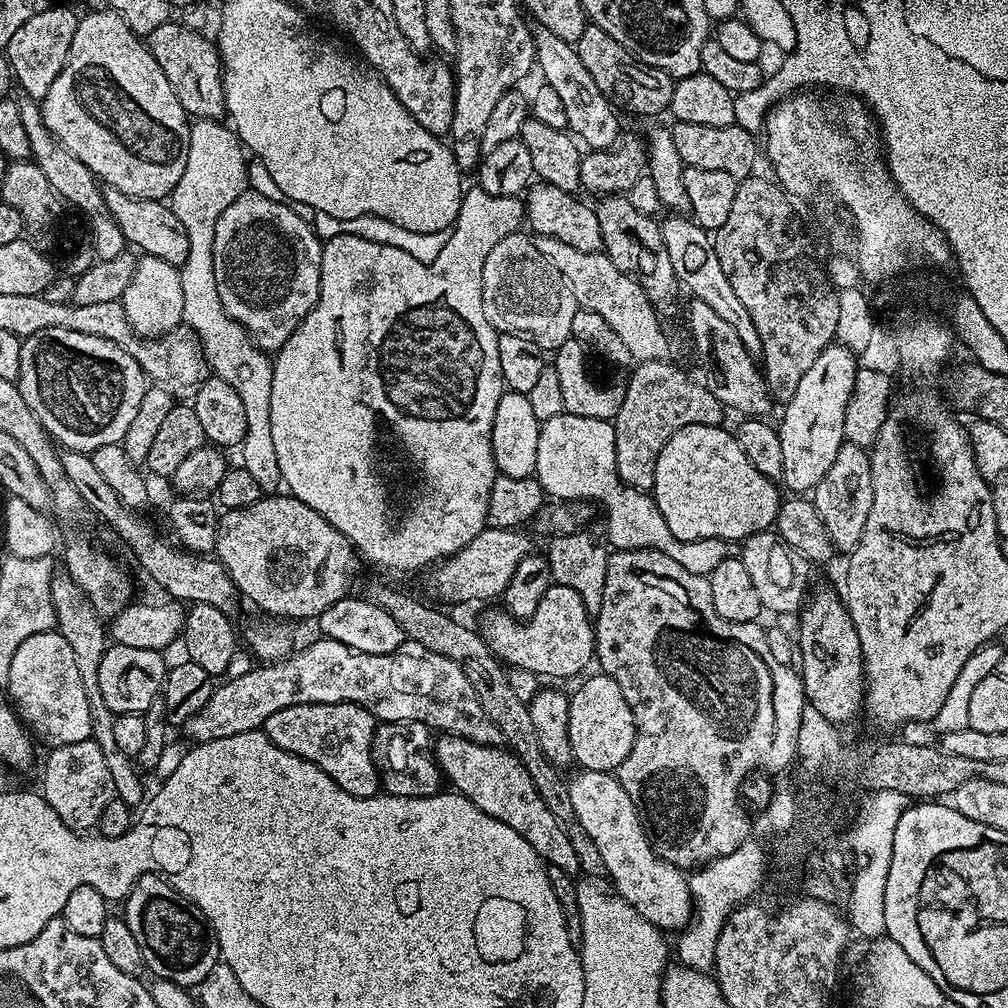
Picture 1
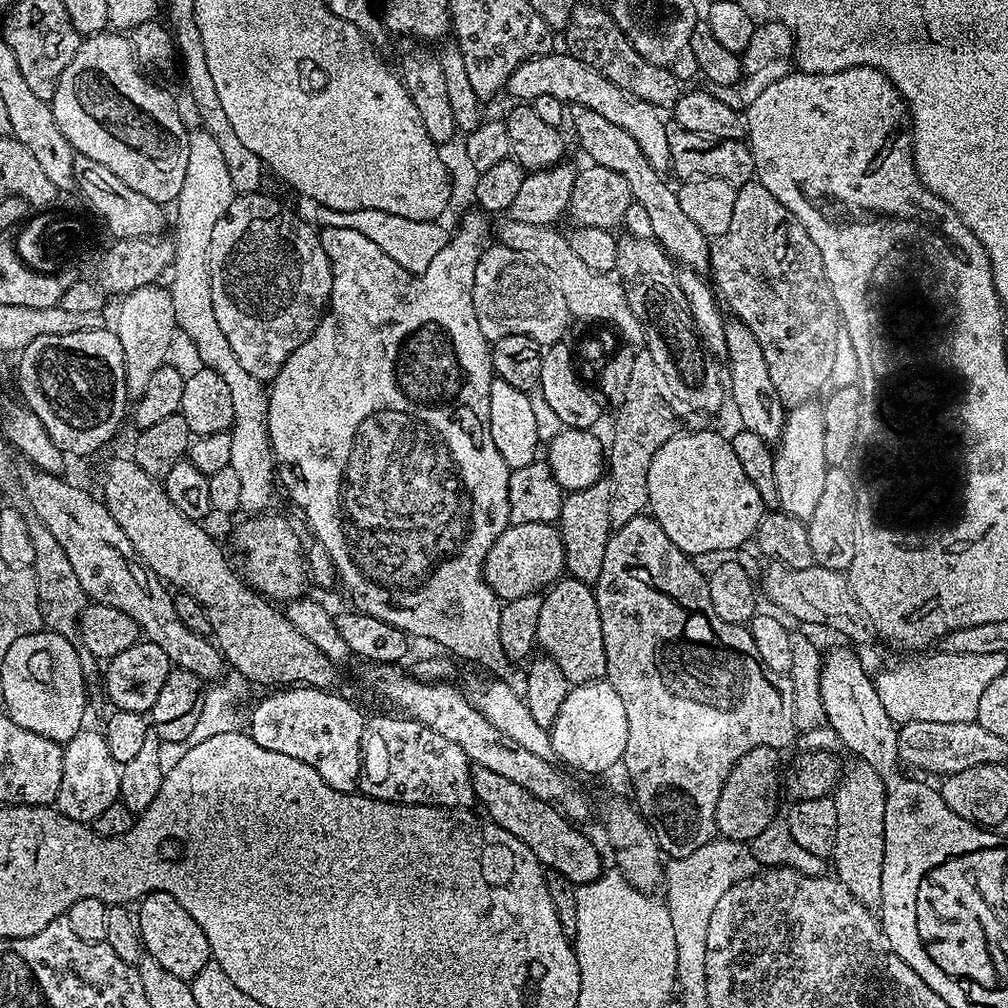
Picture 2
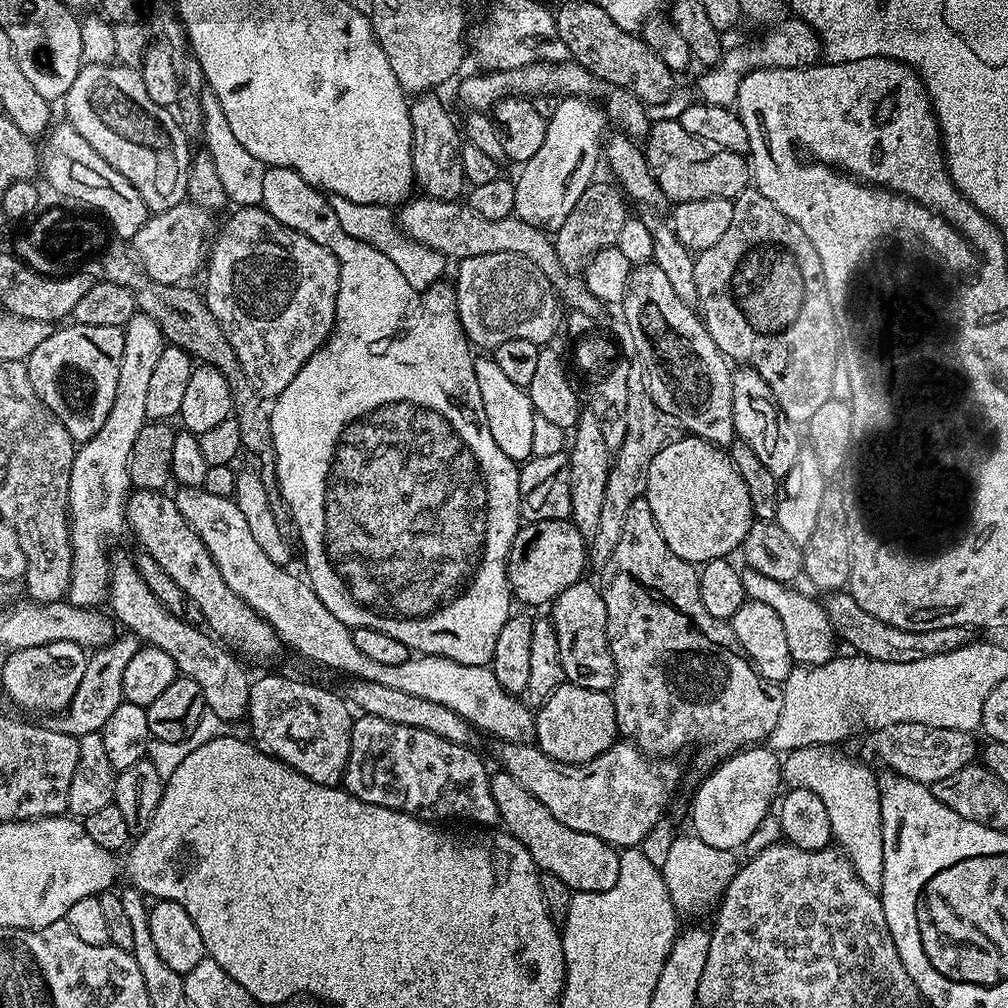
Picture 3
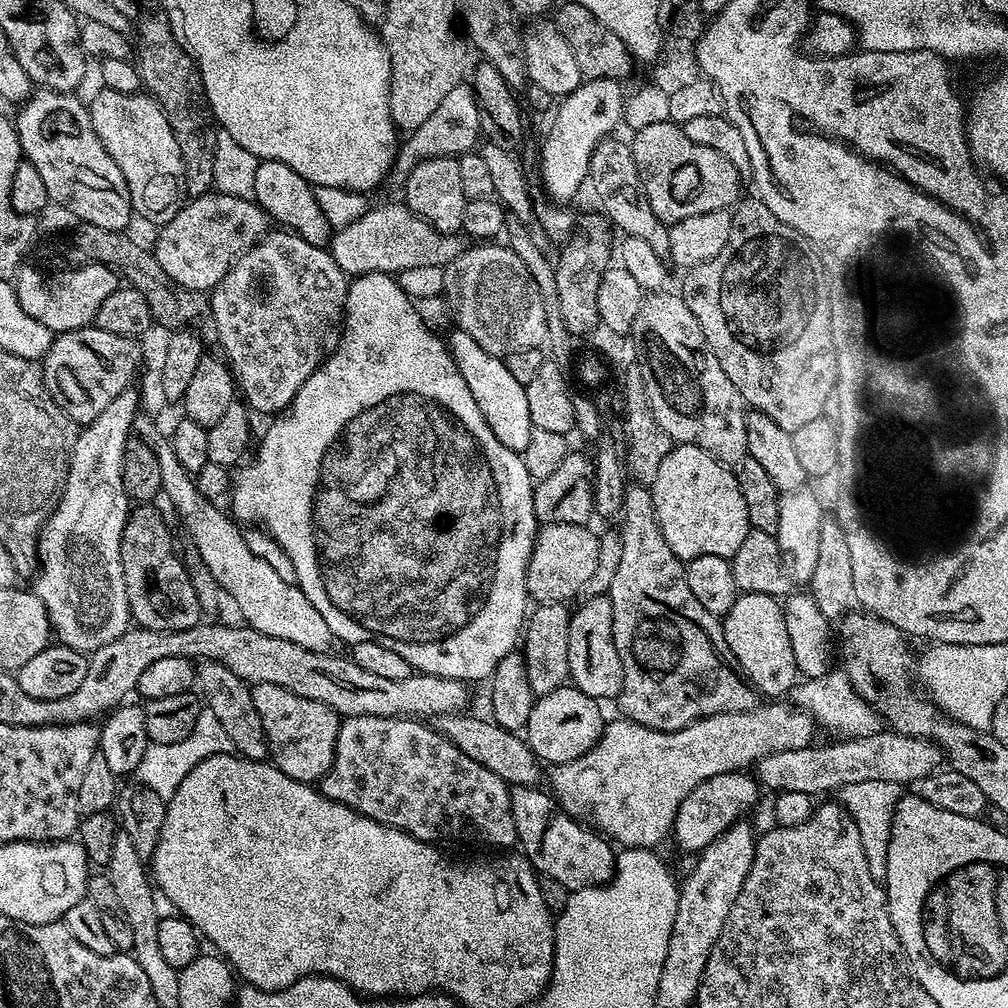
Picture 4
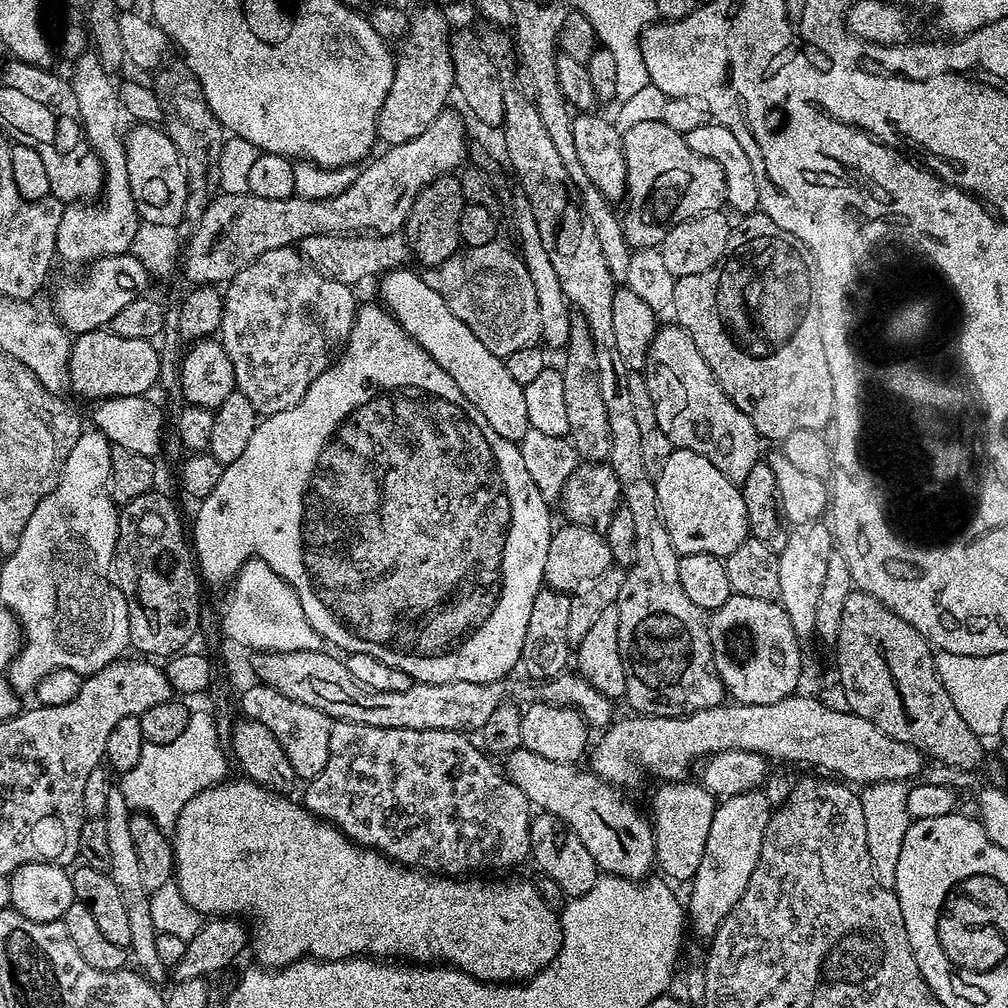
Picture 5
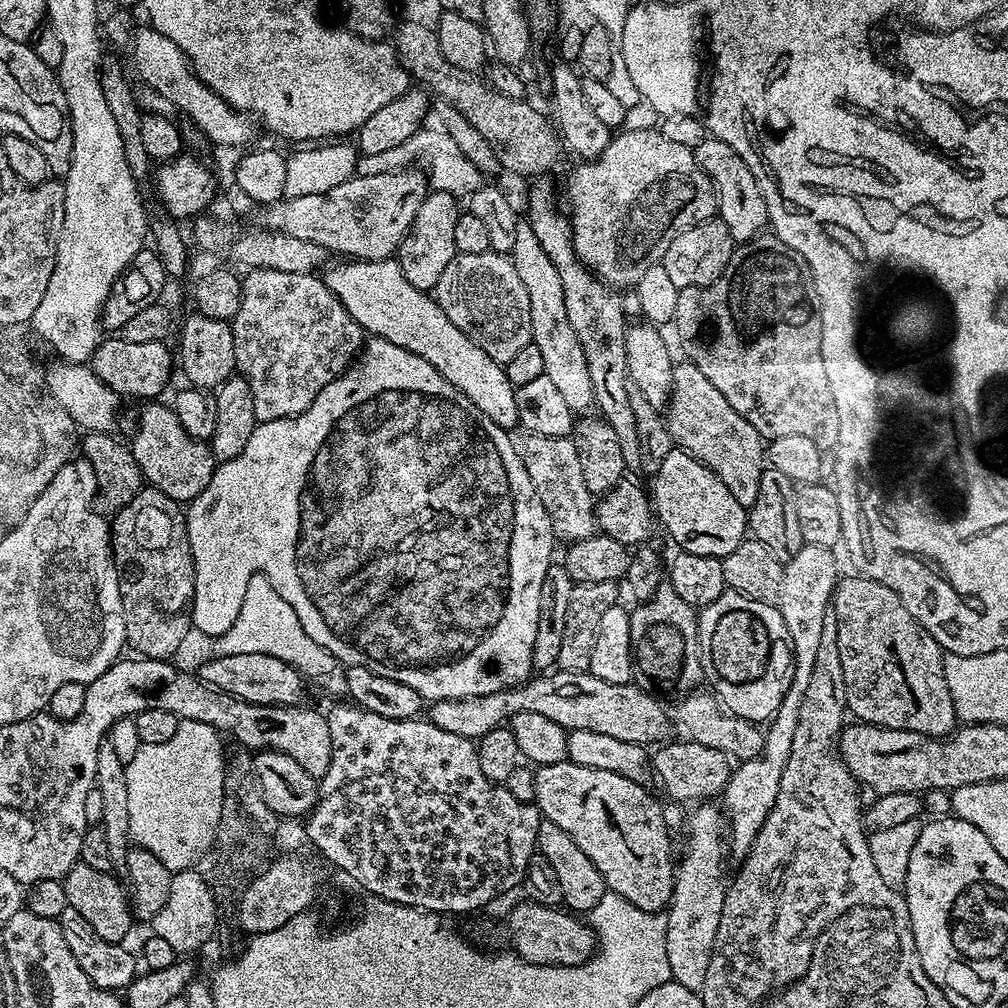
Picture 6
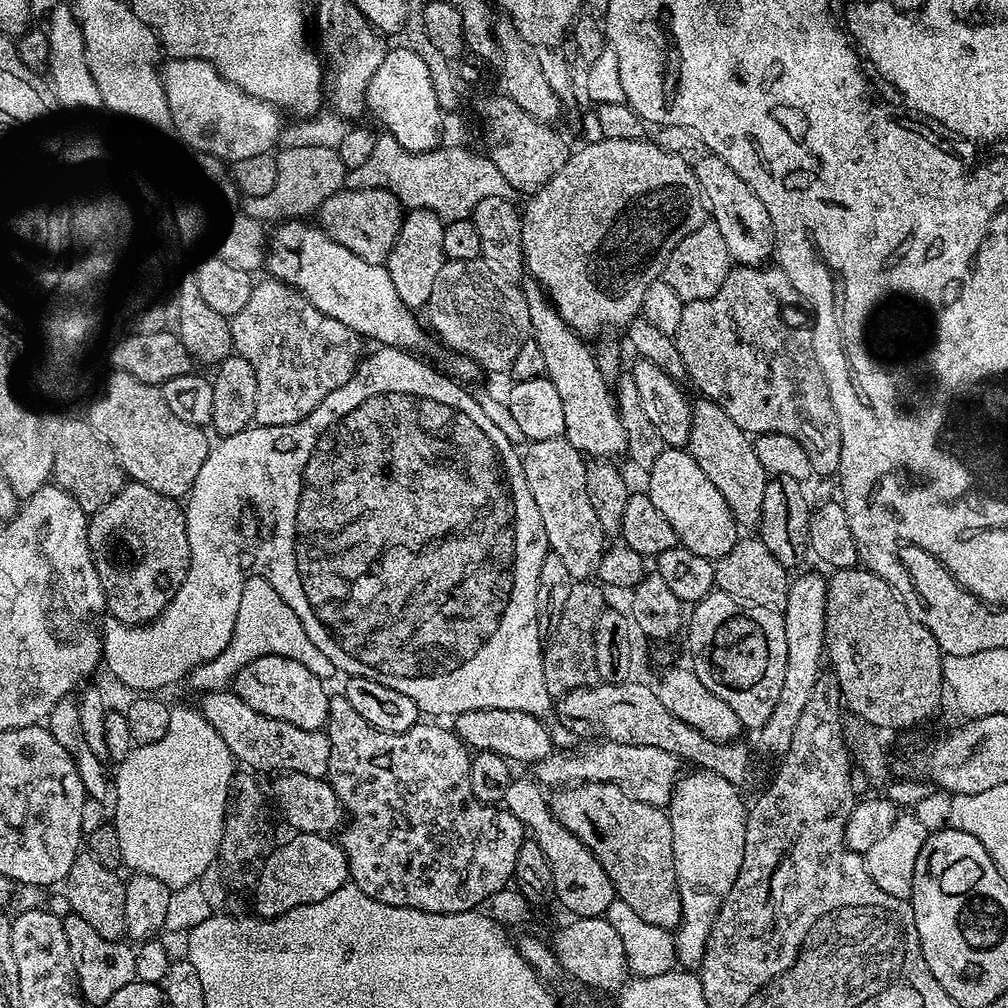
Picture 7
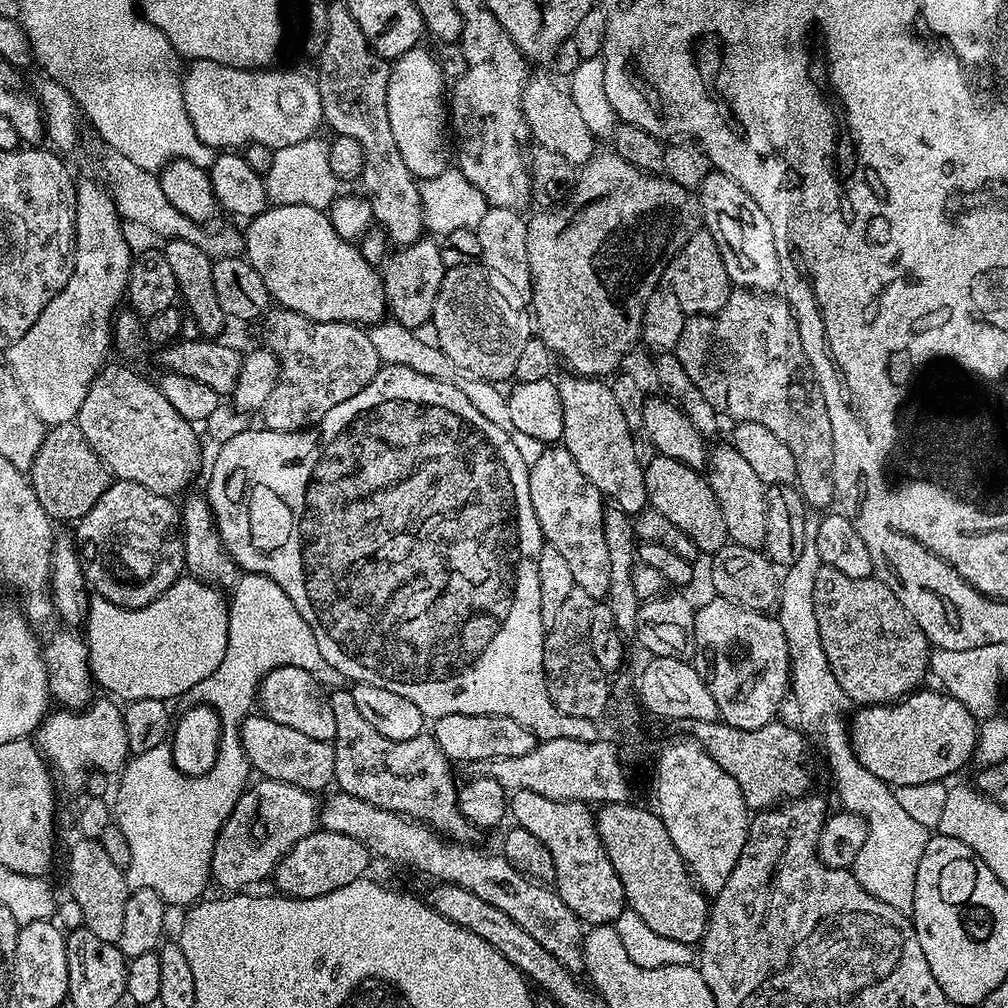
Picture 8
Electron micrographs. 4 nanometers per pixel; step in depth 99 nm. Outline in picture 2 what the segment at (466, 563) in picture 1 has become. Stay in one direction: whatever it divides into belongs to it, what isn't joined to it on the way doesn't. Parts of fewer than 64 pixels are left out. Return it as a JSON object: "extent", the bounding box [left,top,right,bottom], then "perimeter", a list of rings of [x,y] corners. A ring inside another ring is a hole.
{"extent":[484,520,565,602],"perimeter":[[[540,520],[509,526],[494,542],[494,546],[490,546],[488,556],[484,559],[484,578],[490,590],[494,590],[502,602],[547,589],[561,579],[565,572],[559,527],[555,523],[544,524]]]}

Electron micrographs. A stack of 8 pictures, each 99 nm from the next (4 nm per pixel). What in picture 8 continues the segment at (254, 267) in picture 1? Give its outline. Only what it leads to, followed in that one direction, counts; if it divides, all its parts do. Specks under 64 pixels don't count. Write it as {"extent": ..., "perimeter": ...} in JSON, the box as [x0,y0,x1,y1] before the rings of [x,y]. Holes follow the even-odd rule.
{"extent":[262,306,382,432],"perimeter":[[[279,306],[267,313],[263,324],[266,347],[280,363],[280,377],[262,409],[263,427],[275,432],[300,432],[315,426],[338,402],[354,398],[382,366],[374,342],[361,325],[311,320]]]}

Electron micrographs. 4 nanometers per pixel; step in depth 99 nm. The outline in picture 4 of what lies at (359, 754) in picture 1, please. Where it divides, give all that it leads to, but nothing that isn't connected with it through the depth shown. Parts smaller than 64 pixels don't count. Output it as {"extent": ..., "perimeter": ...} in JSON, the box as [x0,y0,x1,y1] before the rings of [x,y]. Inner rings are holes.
{"extent":[251,684,342,785],"perimeter":[[[253,684],[251,690],[258,718],[262,718],[262,730],[266,730],[271,763],[291,780],[303,784],[315,785],[323,780],[334,762],[334,750],[342,719],[340,713],[322,702],[302,698],[282,686]]]}

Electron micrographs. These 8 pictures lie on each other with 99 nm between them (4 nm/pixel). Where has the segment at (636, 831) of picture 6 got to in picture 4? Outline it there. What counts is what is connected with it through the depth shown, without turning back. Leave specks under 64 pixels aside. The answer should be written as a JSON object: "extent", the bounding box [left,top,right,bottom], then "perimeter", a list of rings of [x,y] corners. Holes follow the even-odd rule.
{"extent":[434,711,541,788],"perimeter":[[[467,711],[442,714],[435,717],[434,727],[447,740],[454,742],[454,746],[458,746],[458,750],[462,750],[462,754],[466,754],[466,758],[474,758],[474,762],[478,762],[478,766],[486,766],[486,770],[498,774],[498,778],[505,780],[509,786],[521,784],[530,788],[541,783],[541,761],[536,759],[523,735],[498,726],[491,718],[483,720],[480,716],[468,715]]]}

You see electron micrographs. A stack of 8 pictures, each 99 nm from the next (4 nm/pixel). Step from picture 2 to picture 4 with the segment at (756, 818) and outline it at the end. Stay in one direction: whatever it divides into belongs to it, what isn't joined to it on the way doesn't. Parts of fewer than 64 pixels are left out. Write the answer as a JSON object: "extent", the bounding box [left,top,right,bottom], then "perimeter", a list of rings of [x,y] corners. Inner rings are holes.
{"extent":[673,772,760,854],"perimeter":[[[727,772],[707,779],[686,796],[675,816],[673,839],[679,846],[693,854],[704,850],[712,841],[716,841],[728,828],[739,823],[756,806],[760,797],[757,779],[748,772]]]}

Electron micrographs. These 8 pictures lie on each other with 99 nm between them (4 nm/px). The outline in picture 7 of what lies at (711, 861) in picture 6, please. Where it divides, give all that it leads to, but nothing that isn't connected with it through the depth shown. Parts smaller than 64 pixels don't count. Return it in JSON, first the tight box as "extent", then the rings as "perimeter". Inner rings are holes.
{"extent":[667,770,746,970],"perimeter":[[[692,770],[692,773],[681,775],[676,781],[676,789],[672,791],[672,797],[667,806],[668,821],[670,822],[670,830],[672,831],[672,849],[674,850],[674,870],[678,878],[678,890],[680,891],[680,901],[682,902],[682,914],[680,915],[680,925],[674,930],[676,944],[676,964],[684,970],[699,969],[704,951],[706,950],[706,942],[710,938],[710,930],[714,930],[714,918],[718,918],[718,910],[722,906],[722,902],[726,898],[726,894],[730,894],[730,886],[734,886],[734,878],[738,878],[738,870],[742,870],[742,854],[746,846],[746,800],[740,797],[741,789],[735,784],[726,782],[726,778],[715,776],[712,772],[703,770]]]}

